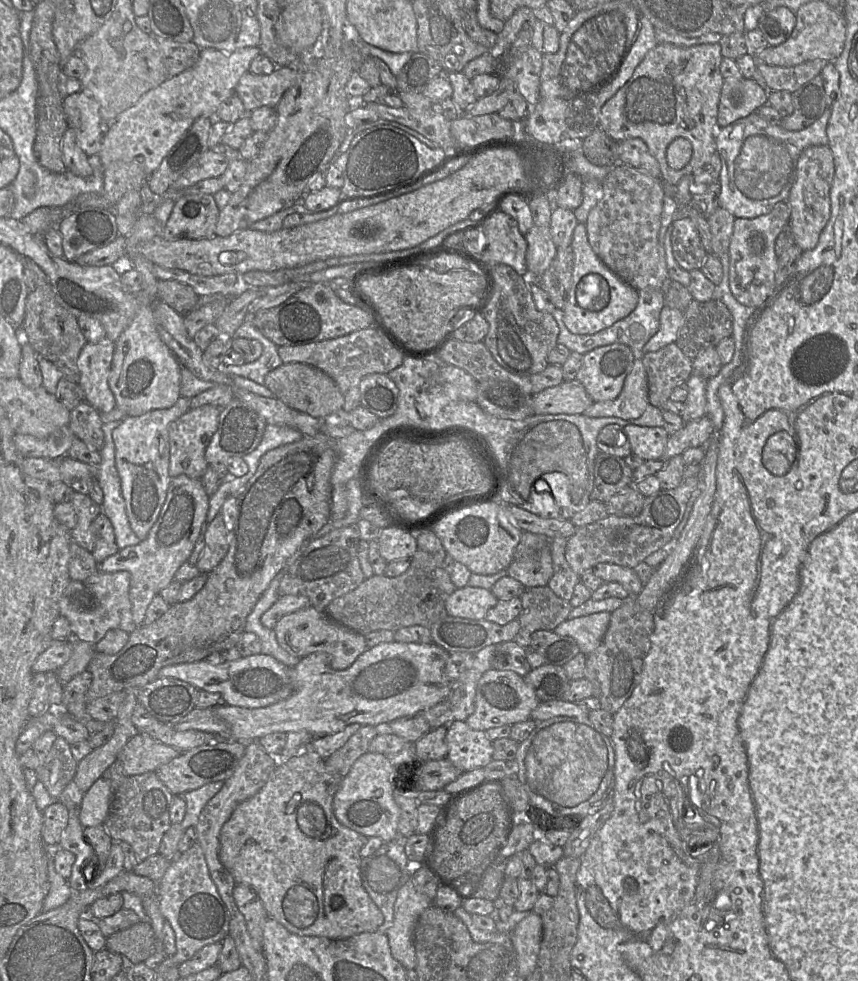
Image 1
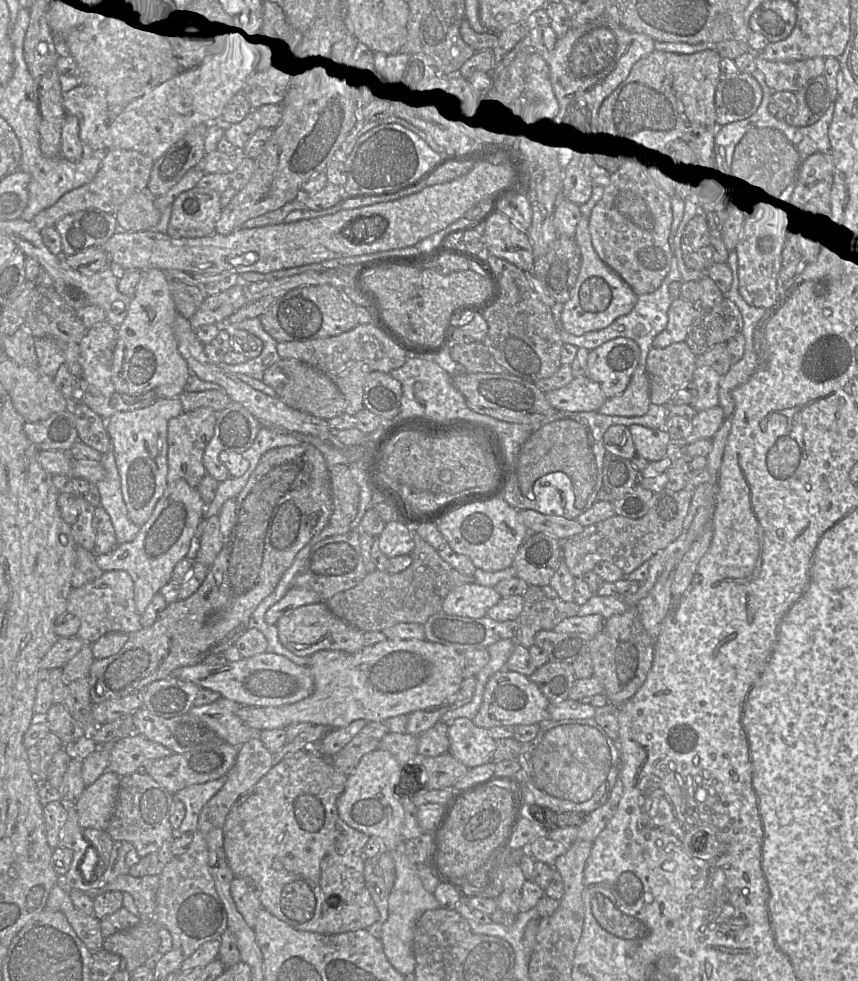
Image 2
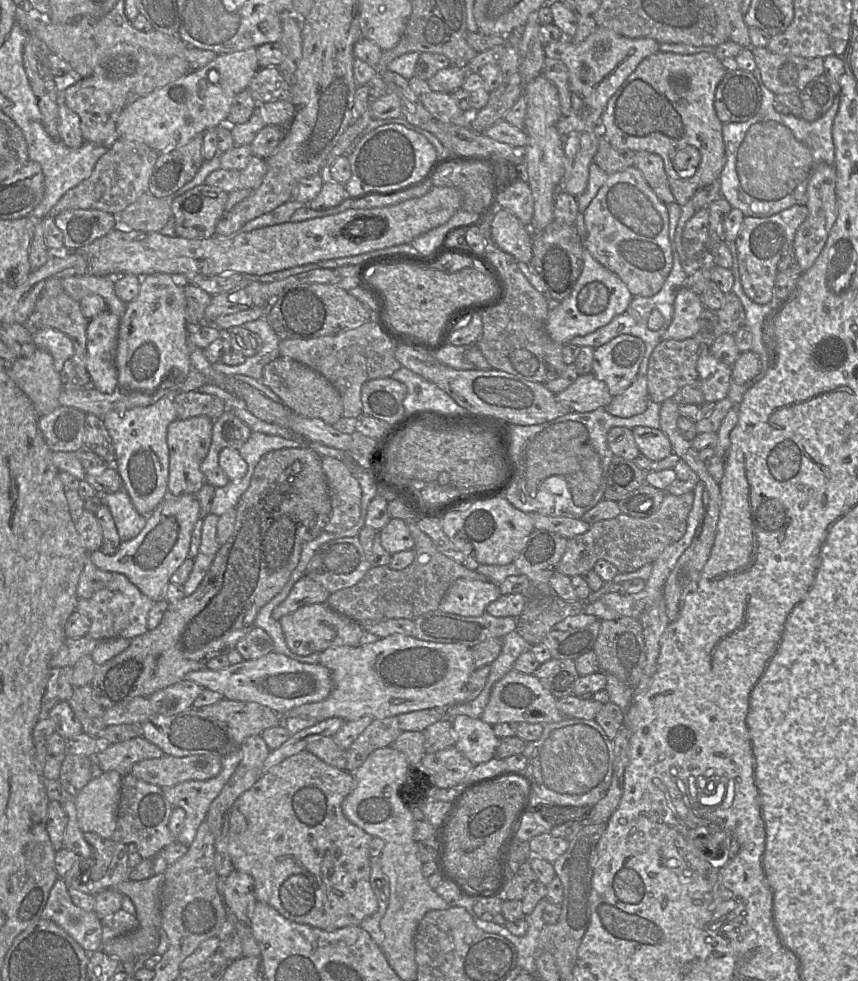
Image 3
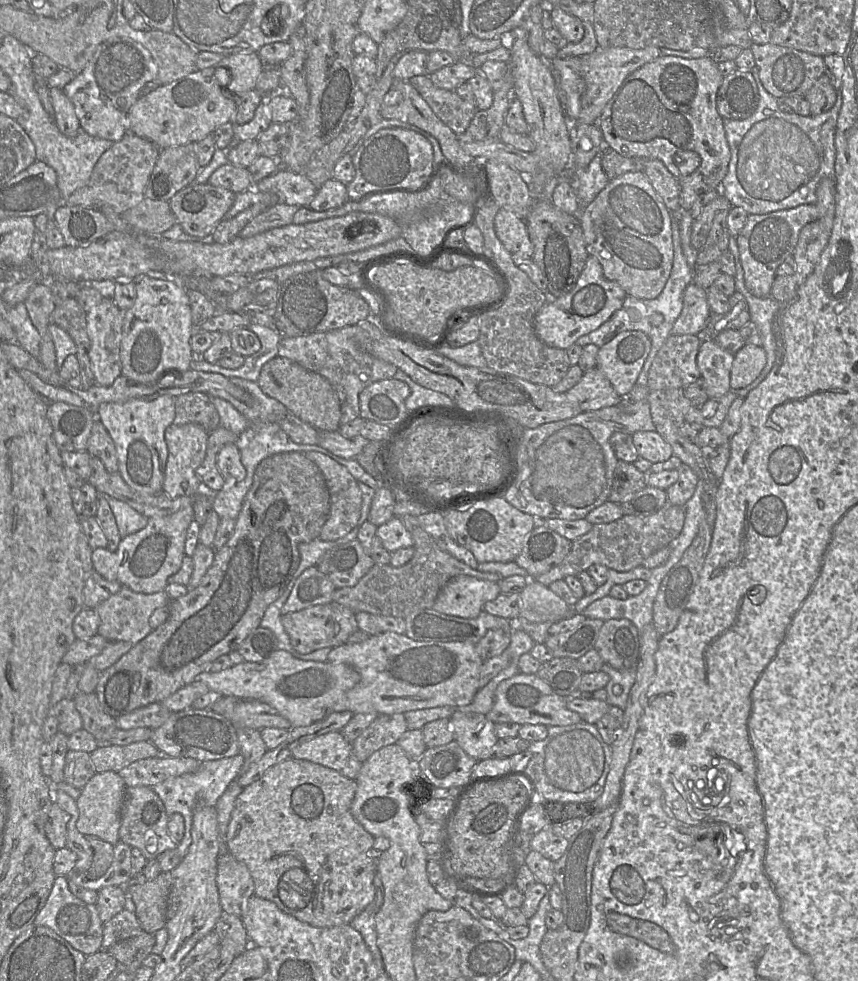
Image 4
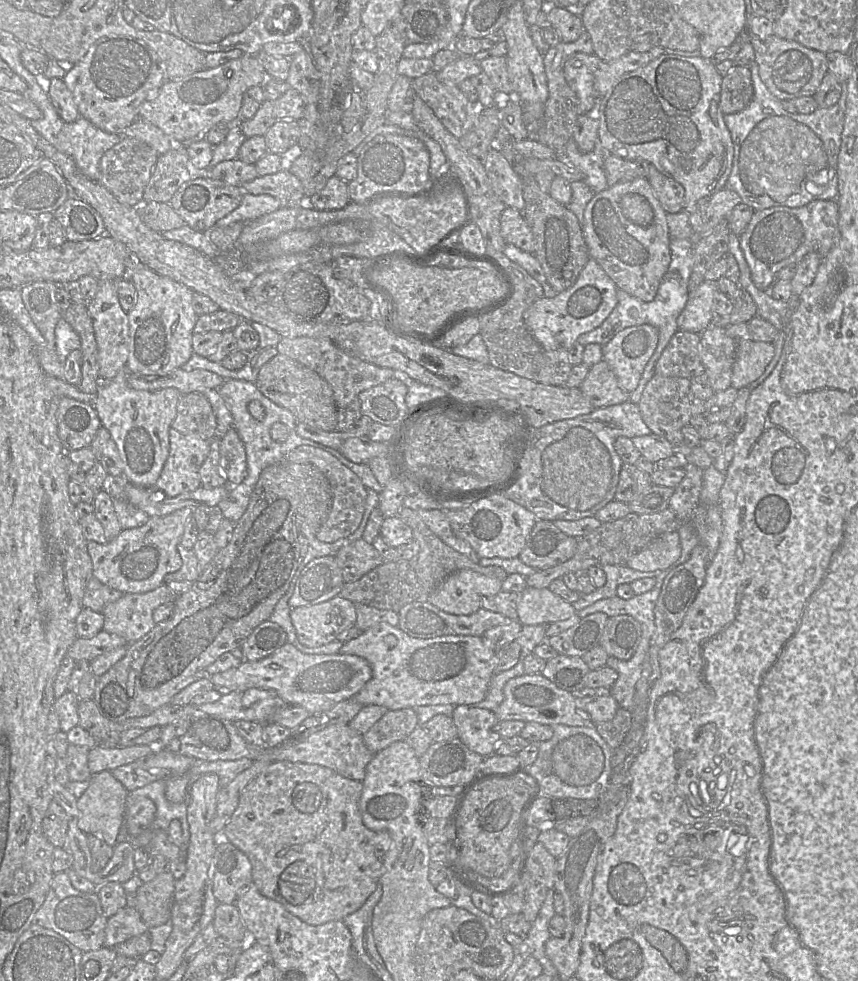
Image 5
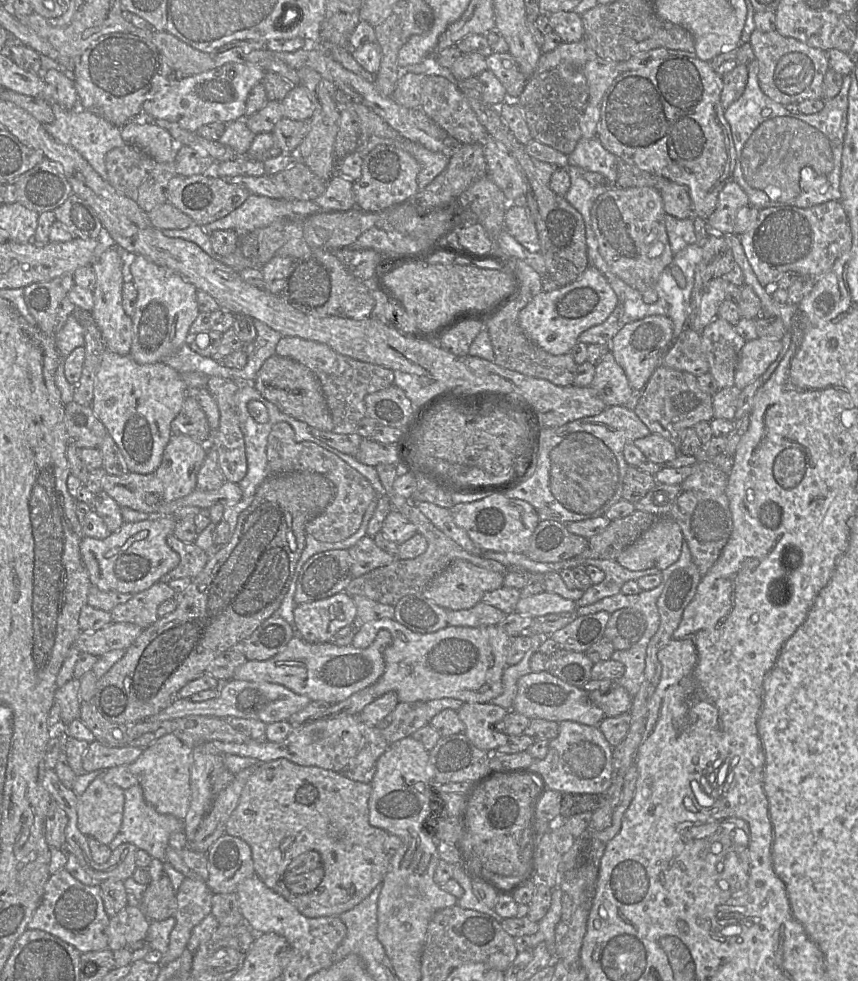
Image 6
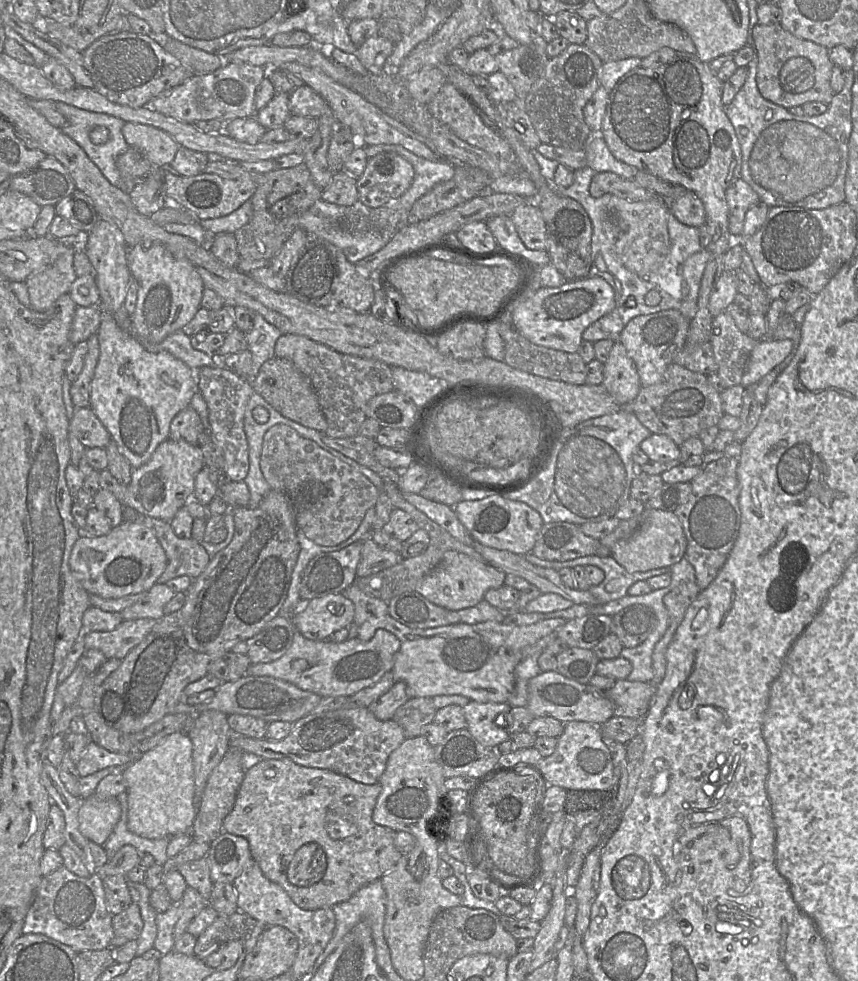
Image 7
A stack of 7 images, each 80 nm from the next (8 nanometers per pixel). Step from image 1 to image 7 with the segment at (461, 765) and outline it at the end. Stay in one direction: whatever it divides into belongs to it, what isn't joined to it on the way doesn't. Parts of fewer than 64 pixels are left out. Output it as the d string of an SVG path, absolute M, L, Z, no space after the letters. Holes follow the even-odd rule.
M469 701L463 708L467 729L486 748L497 748L509 738L508 731L497 726L495 720L500 713L508 713L511 706L505 703Z

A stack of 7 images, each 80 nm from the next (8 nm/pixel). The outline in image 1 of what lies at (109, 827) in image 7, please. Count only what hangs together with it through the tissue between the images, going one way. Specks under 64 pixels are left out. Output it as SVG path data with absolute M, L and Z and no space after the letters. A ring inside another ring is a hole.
M101 777L84 793L78 817L83 828L103 825L108 815L114 790L108 780Z

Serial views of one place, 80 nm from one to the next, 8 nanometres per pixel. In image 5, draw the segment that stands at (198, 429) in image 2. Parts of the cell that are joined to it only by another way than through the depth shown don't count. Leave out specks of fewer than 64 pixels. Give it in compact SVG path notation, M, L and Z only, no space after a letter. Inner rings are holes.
M170 428L169 454L163 470L151 486L173 498L201 486L199 470L210 451L210 440Z

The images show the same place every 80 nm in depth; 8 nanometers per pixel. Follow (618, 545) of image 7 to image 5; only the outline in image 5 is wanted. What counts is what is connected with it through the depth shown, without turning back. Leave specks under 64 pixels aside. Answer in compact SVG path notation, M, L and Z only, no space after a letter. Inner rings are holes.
M678 531L662 534L648 546L632 556L627 566L636 571L652 572L668 568L681 555Z

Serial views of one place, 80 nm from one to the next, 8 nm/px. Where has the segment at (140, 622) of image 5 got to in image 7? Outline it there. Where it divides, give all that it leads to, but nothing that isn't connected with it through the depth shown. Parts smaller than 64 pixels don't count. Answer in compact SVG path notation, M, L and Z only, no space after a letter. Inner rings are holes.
M155 583L146 595L138 602L120 612L123 620L133 620L139 618L152 618L160 620L164 615L165 605L175 596L166 583Z

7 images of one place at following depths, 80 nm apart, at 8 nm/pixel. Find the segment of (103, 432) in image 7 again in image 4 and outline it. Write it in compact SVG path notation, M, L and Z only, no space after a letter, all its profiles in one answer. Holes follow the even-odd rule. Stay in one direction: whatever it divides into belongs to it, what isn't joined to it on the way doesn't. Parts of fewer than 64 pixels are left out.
M52 402L47 416L53 428L54 440L61 451L87 450L88 439L96 420L95 413L65 402Z

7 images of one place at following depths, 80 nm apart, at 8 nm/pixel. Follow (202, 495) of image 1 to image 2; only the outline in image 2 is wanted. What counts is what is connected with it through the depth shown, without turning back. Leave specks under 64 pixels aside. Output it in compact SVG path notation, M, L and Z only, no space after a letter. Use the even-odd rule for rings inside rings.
M185 479L168 483L151 517L141 526L136 538L118 544L111 553L96 555L96 562L104 572L125 570L130 574L140 615L145 613L160 589L170 582L175 566L187 556L198 523L204 518L205 509L206 504L197 488L191 487Z

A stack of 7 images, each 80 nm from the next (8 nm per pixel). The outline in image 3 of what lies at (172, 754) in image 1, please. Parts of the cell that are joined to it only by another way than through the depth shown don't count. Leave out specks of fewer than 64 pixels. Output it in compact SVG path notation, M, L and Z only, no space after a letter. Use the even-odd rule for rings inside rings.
M137 736L123 742L102 745L93 757L93 762L101 772L116 771L124 777L130 773L134 764L164 755L158 746Z

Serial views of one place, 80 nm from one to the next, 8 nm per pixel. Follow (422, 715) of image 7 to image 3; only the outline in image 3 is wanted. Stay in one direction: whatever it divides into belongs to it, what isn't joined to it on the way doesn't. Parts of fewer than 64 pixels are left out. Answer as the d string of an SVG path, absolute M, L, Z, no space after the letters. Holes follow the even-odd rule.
M396 717L374 719L345 750L345 770L353 774L373 751L390 746L401 732Z

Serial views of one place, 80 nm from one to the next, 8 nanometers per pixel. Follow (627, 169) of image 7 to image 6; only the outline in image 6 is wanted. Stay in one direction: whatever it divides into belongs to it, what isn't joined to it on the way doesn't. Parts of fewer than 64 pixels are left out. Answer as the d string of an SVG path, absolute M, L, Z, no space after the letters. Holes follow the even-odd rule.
M598 137L580 139L574 151L568 155L570 166L602 174L608 183L616 183L617 165L622 161L607 151Z

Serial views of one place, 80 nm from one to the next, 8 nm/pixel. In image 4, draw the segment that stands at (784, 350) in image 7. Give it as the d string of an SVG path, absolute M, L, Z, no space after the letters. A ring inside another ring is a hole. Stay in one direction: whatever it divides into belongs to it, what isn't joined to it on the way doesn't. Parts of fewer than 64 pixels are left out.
M744 345L734 355L730 374L730 389L737 390L751 384L766 365L766 352L762 346Z

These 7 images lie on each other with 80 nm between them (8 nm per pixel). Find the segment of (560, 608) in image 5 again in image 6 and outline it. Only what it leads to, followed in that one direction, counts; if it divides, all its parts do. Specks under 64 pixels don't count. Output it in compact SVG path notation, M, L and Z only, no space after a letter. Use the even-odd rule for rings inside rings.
M547 591L529 597L522 597L516 606L517 613L531 617L562 612L571 613L576 609L576 601L565 599L558 594Z

